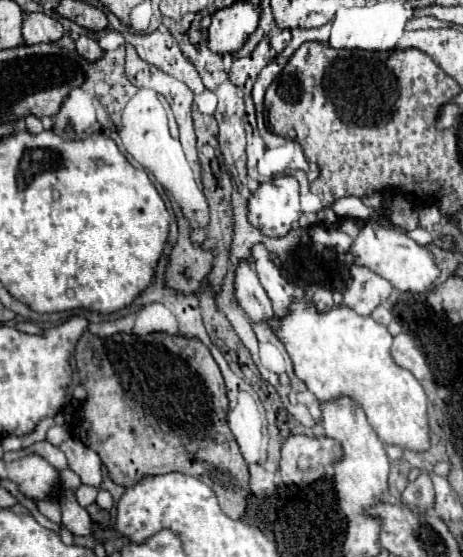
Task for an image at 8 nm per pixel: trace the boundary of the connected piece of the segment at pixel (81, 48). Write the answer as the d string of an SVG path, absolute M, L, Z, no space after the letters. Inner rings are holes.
M80 36L80 38L78 38L76 50L78 50L78 54L80 54L84 60L88 60L88 62L98 62L98 58L102 58L102 54L104 54L104 52L100 50L98 42L92 40L92 38L88 38L88 36Z

